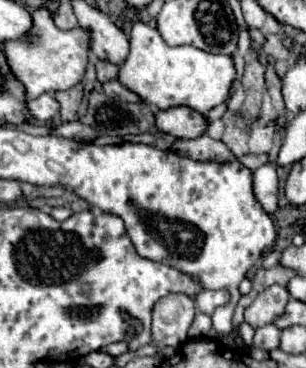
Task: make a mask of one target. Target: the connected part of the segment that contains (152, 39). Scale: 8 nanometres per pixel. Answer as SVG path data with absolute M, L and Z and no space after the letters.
M142 21L132 25L128 43L128 57L118 65L118 83L136 93L144 103L158 109L184 105L198 113L206 113L228 97L228 89L236 75L228 55L212 55L192 45L170 47L162 41L158 29Z

